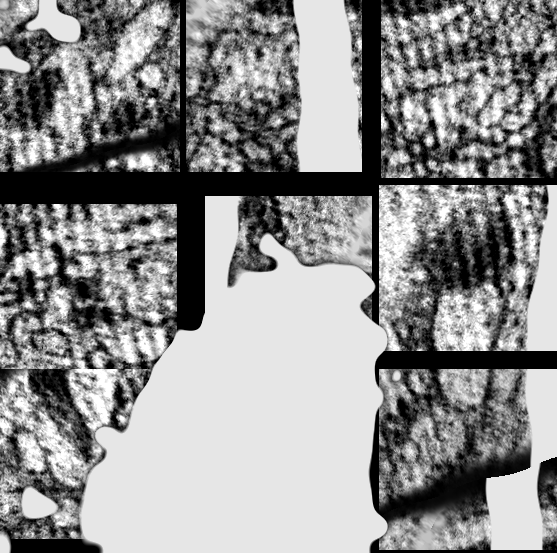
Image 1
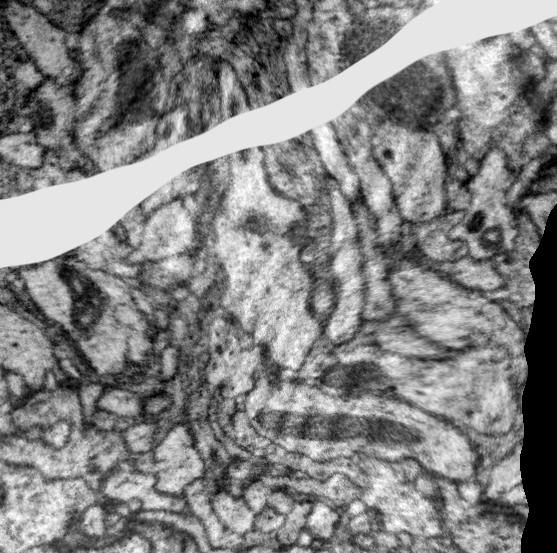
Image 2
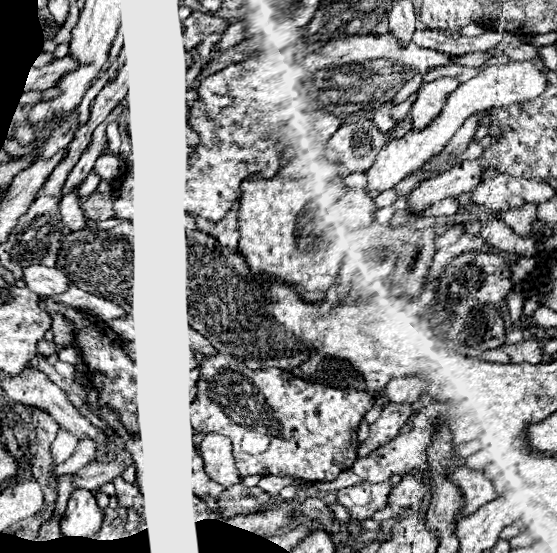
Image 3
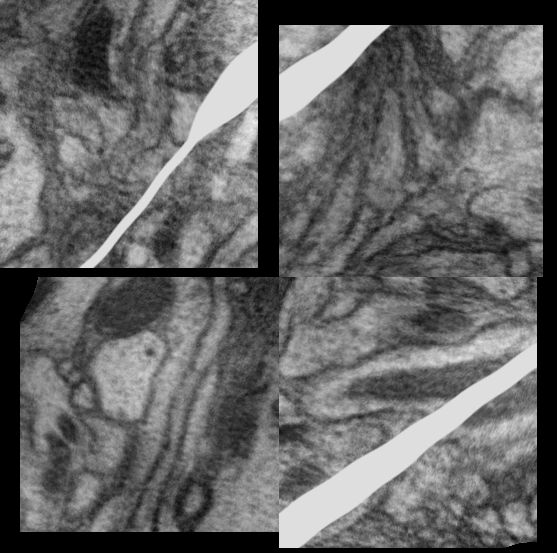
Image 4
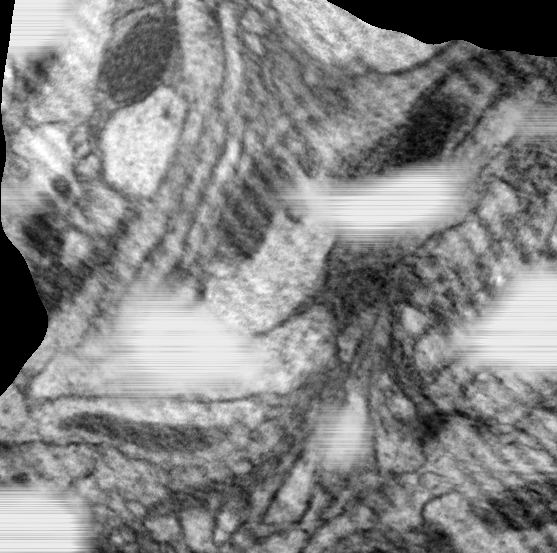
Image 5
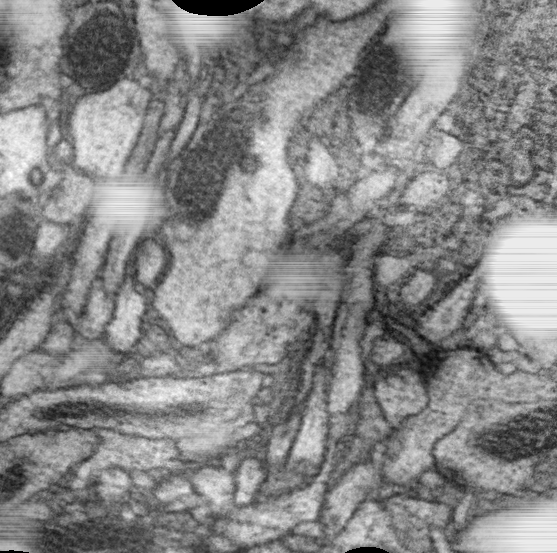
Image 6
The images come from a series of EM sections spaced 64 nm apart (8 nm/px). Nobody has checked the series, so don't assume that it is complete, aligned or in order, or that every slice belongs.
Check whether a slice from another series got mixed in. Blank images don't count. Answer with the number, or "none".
3

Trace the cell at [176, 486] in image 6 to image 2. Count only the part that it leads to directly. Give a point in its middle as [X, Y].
[320, 524]

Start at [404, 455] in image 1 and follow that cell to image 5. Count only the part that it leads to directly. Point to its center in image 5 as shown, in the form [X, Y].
[45, 145]

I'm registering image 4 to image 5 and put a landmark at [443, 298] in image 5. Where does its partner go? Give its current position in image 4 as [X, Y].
[164, 226]

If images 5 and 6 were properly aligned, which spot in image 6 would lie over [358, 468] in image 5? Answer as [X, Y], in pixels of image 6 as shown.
[364, 416]

